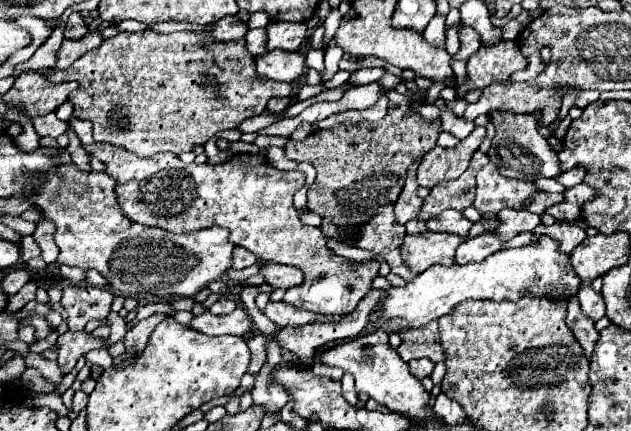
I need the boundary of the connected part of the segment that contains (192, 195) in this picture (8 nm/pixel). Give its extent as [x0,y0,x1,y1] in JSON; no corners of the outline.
[73,120,379,316]

